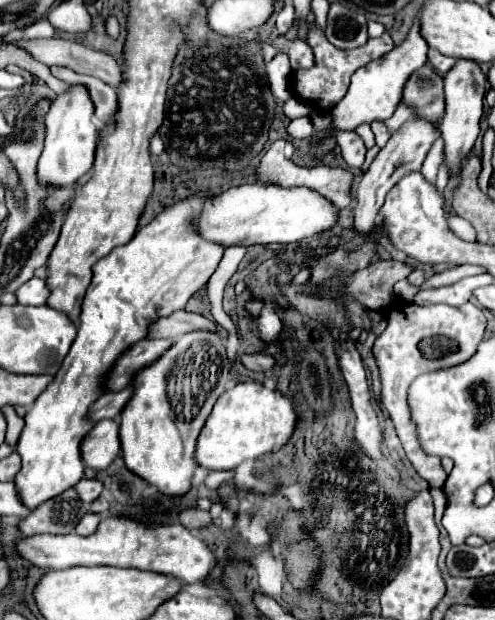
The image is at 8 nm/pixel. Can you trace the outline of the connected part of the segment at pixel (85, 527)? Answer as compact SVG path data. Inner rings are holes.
M87 513L87 515L79 521L79 525L75 527L75 533L77 533L77 535L91 535L91 533L97 529L99 521L101 521L99 515L95 515L95 513Z

